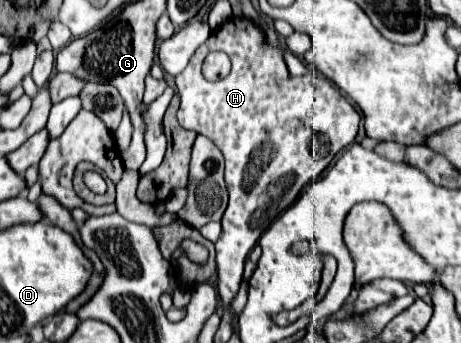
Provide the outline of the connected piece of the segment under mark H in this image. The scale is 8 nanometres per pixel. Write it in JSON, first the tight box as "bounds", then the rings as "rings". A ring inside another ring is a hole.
{"bounds":[176,16,360,310],"rings":[[[230,16],[220,28],[212,32],[212,36],[194,52],[188,68],[176,76],[176,88],[180,94],[180,108],[176,114],[180,126],[210,138],[226,160],[226,186],[230,192],[230,202],[222,218],[222,236],[216,242],[216,290],[220,306],[226,310],[238,294],[246,256],[256,246],[262,232],[266,232],[268,226],[290,204],[294,204],[308,182],[322,174],[342,148],[354,142],[360,126],[360,114],[320,72],[310,70],[304,76],[292,76],[286,68],[282,48],[272,46],[262,28],[246,16]],[[214,50],[228,52],[232,60],[230,74],[218,82],[206,80],[200,72],[206,54]]]}

